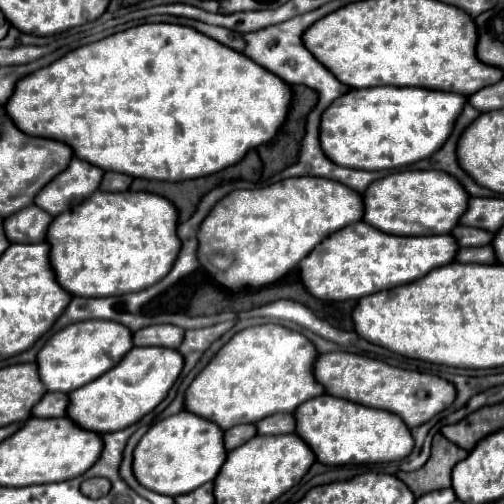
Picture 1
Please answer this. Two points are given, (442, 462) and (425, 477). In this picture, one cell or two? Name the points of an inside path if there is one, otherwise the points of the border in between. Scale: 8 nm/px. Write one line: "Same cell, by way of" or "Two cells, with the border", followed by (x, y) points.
Same cell, by way of (433, 471)

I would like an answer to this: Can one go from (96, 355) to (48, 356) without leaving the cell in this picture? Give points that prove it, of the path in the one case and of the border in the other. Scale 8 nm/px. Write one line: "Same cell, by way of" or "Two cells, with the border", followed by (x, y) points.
Same cell, by way of (87, 354)

